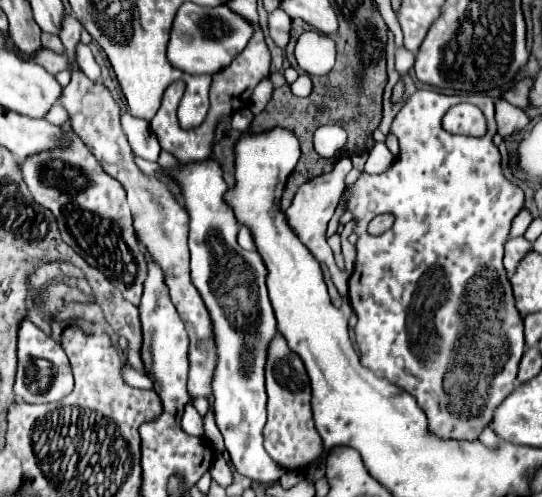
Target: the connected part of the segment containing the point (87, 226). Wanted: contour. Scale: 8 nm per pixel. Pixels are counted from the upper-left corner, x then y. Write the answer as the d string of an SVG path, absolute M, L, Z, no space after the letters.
M80 138L72 140L70 150L50 150L28 158L22 170L34 200L56 216L62 240L90 266L98 268L128 302L138 306L148 276L148 262L136 240L122 184L104 172Z

